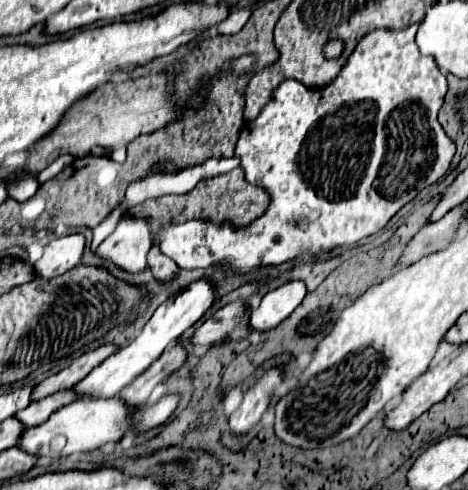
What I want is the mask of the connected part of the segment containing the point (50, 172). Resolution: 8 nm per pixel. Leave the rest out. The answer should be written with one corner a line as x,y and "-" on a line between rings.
62,155
62,157
58,157
58,161
54,161
50,167
46,167
46,169
40,173
40,183
44,183
44,181
56,177
66,165
70,165
70,161
74,161
72,155

